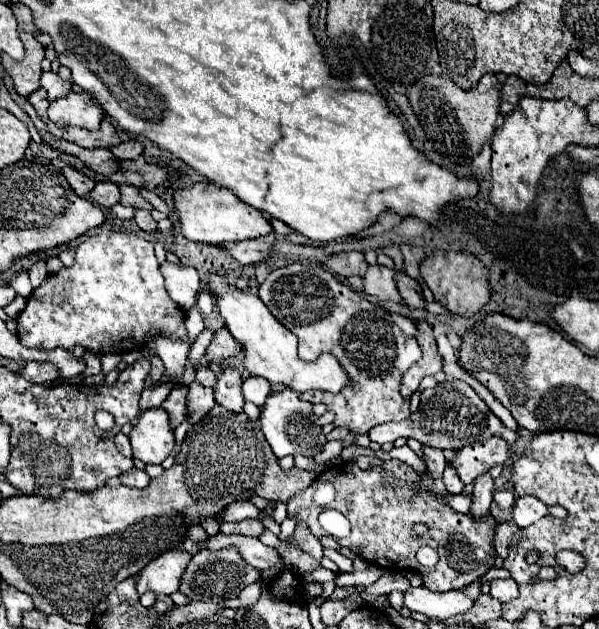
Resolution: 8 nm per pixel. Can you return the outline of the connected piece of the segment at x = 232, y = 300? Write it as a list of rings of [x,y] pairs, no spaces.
[[[211,274],[209,290],[213,290],[219,306],[219,314],[225,318],[225,326],[245,348],[245,368],[251,376],[267,378],[275,388],[287,386],[295,392],[307,390],[323,390],[323,392],[341,392],[345,386],[353,386],[345,368],[335,360],[333,354],[321,354],[315,362],[305,362],[297,356],[297,336],[285,330],[283,324],[275,320],[275,316],[267,310],[267,306],[259,300],[257,294],[243,292],[227,284],[225,276]]]

